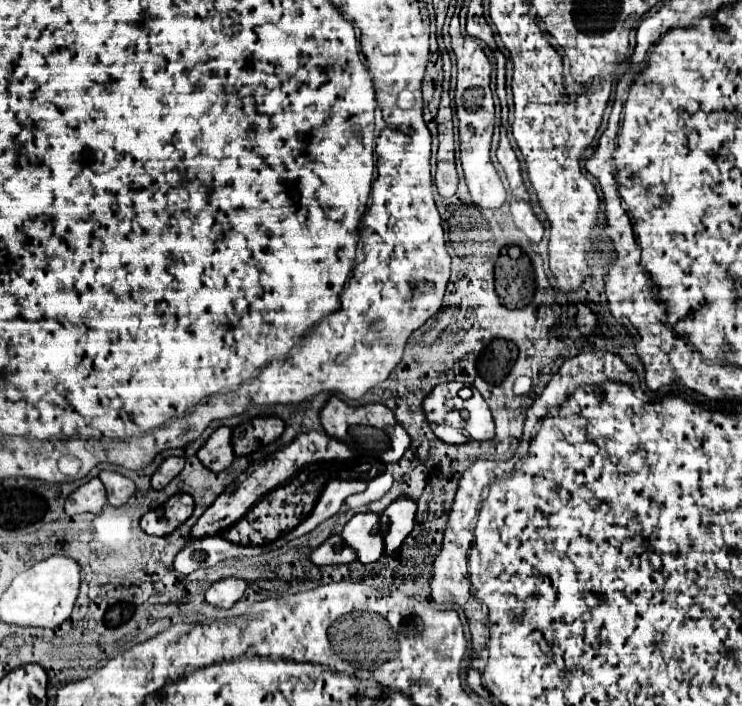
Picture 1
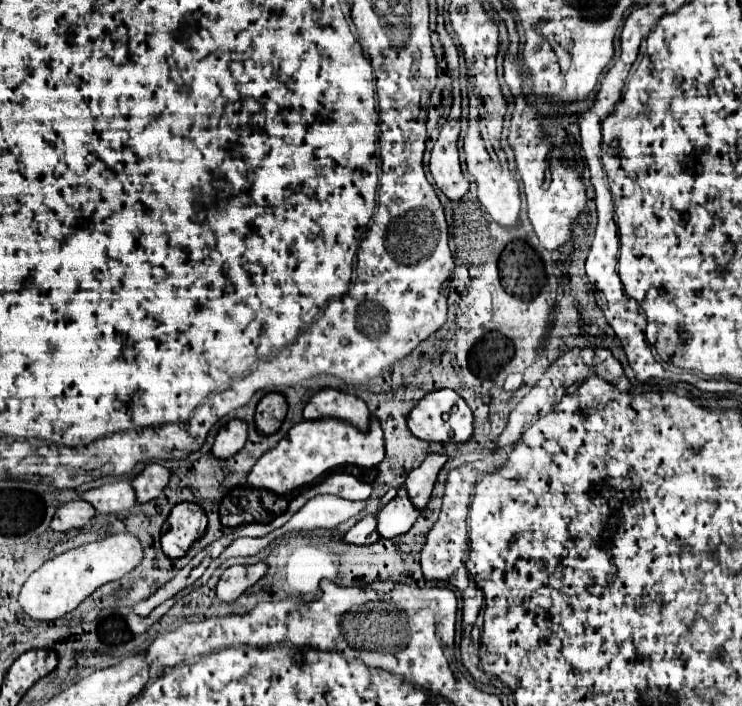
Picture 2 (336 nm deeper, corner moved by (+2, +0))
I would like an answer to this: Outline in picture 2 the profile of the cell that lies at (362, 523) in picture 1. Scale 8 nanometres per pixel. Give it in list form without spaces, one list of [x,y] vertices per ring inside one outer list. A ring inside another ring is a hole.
[[[399,489],[397,497],[391,503],[383,505],[375,517],[377,517],[377,533],[383,539],[391,539],[407,533],[417,521],[419,511],[411,505],[407,491]]]

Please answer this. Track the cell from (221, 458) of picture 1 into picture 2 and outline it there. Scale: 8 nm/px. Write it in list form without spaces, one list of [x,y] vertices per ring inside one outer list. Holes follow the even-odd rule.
[[[231,419],[225,427],[219,429],[211,453],[217,459],[229,459],[235,455],[247,441],[247,425],[241,419]]]

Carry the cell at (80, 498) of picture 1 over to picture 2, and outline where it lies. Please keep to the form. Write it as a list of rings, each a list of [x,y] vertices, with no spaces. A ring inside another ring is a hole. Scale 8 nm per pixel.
[[[83,499],[69,501],[55,513],[55,517],[51,521],[51,529],[53,531],[77,529],[77,527],[87,525],[93,515],[95,515],[95,507],[91,507],[91,503],[87,503]]]

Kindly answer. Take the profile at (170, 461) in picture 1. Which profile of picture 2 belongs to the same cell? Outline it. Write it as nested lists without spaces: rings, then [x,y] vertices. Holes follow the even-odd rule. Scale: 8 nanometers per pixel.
[[[151,463],[143,469],[141,475],[137,475],[133,479],[133,489],[137,493],[137,501],[139,503],[145,503],[145,501],[151,501],[155,497],[161,495],[161,491],[167,487],[169,483],[169,477],[171,477],[171,471],[159,463]]]

